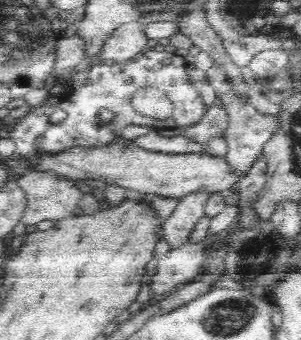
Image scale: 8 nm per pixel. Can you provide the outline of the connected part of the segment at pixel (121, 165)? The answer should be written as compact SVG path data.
M134 140L109 141L88 146L70 146L54 153L38 153L27 157L17 154L17 161L25 169L49 171L64 174L80 183L108 182L127 188L132 193L150 193L167 198L177 198L192 193L212 194L226 188L235 187L244 169L232 168L226 156L210 155L207 151L198 153L163 153L149 151L136 144Z

